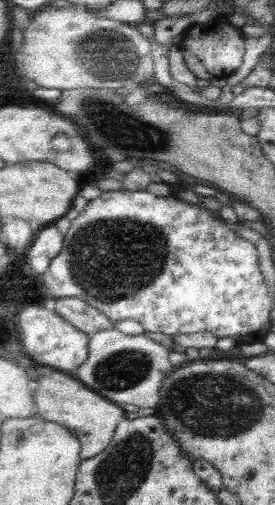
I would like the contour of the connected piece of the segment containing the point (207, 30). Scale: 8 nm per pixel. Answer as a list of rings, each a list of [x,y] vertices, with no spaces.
[[[216,18],[206,20],[203,24],[191,24],[181,33],[178,40],[178,48],[195,55],[199,59],[203,69],[211,77],[227,77],[230,73],[239,67],[243,55],[244,38],[235,28],[228,18]]]

